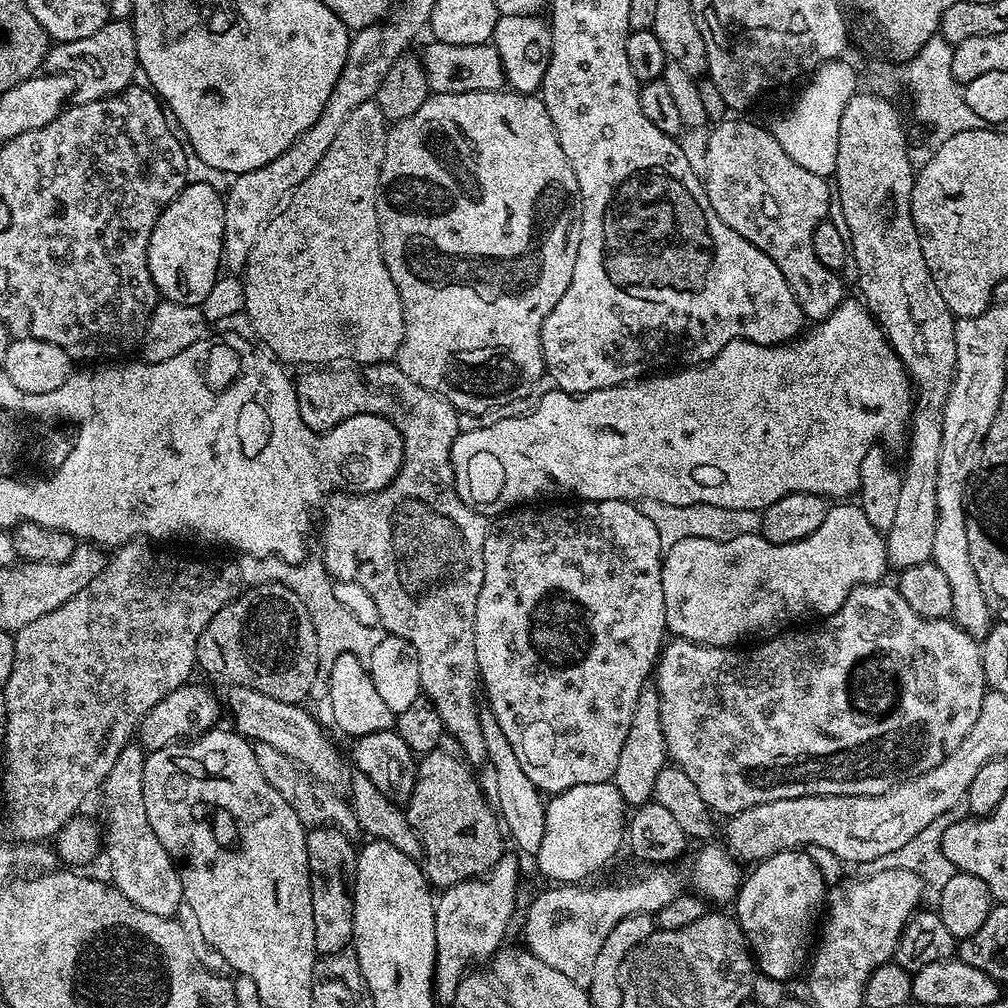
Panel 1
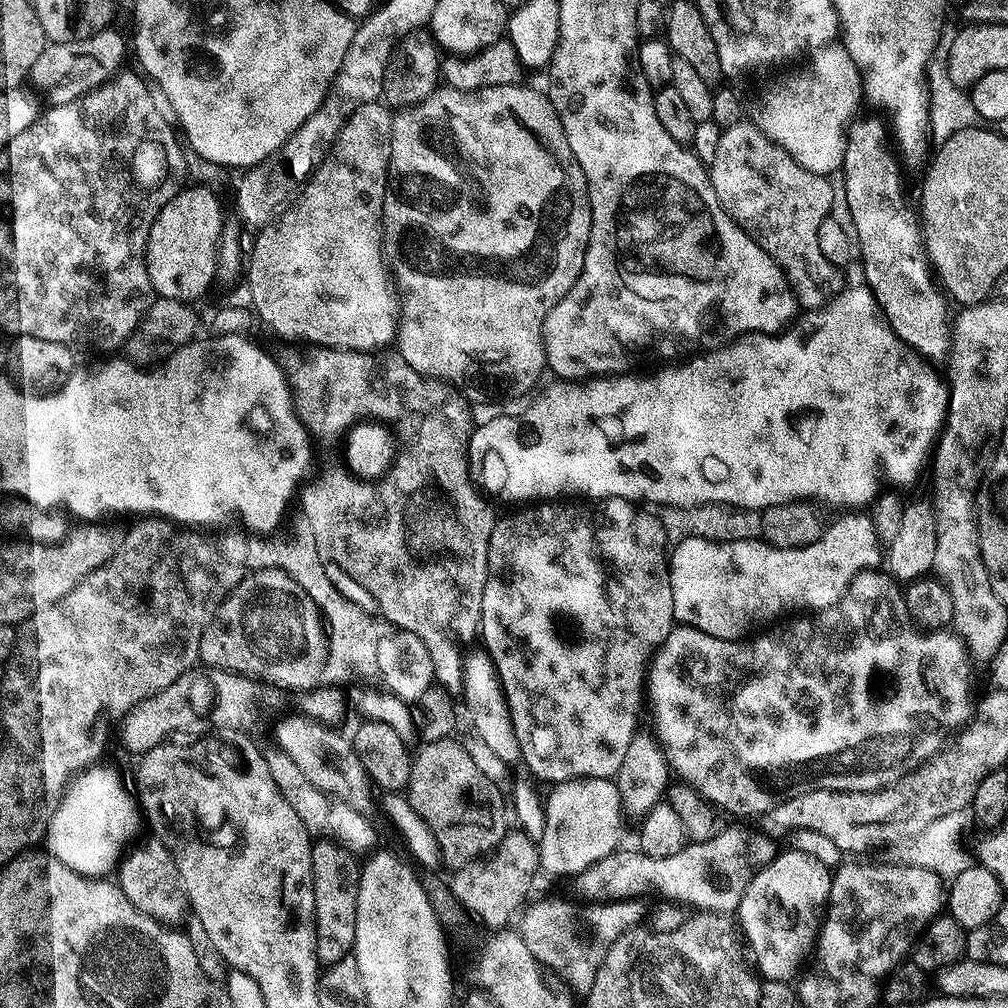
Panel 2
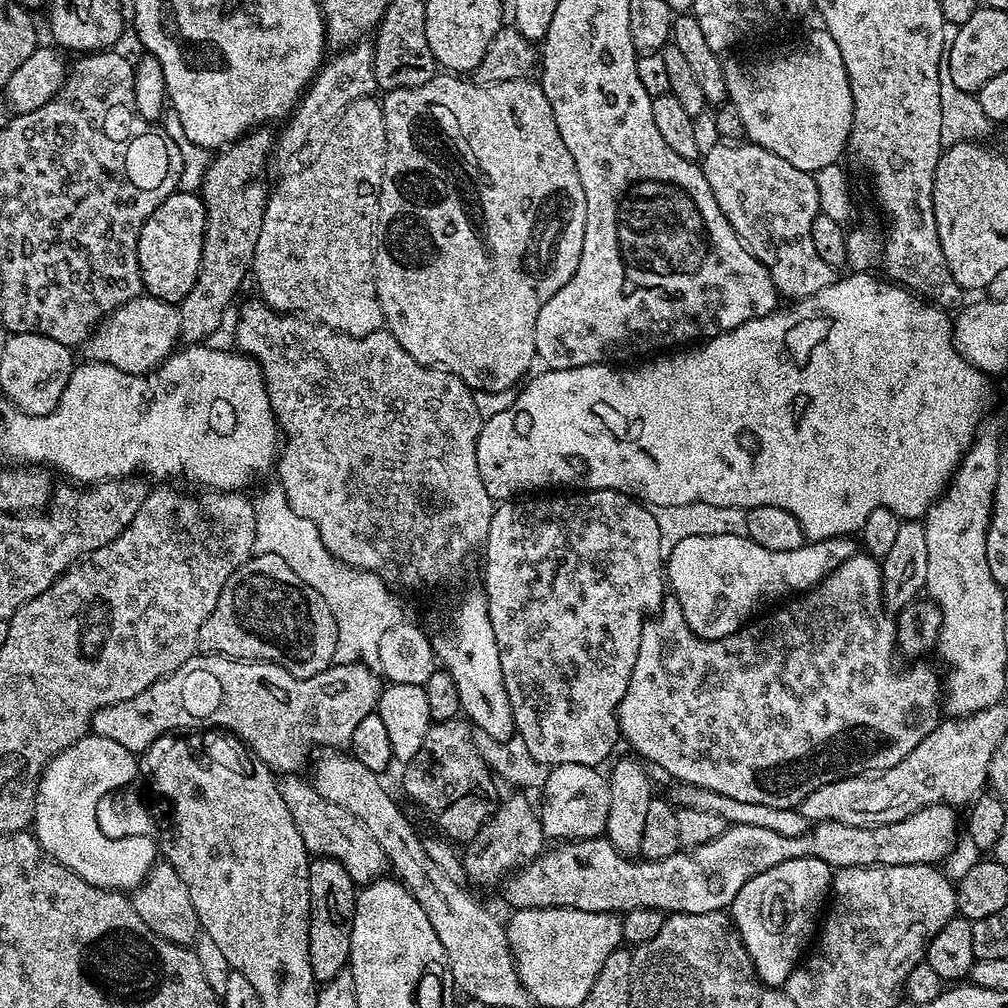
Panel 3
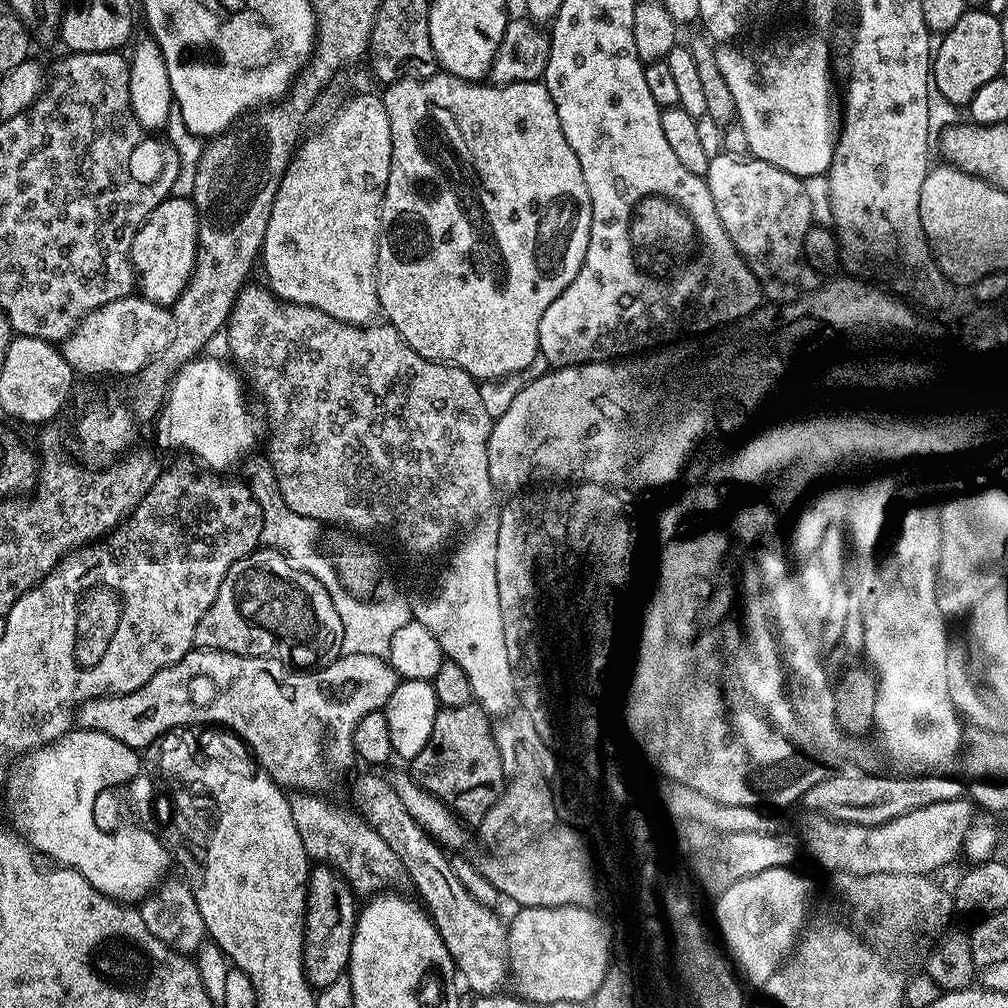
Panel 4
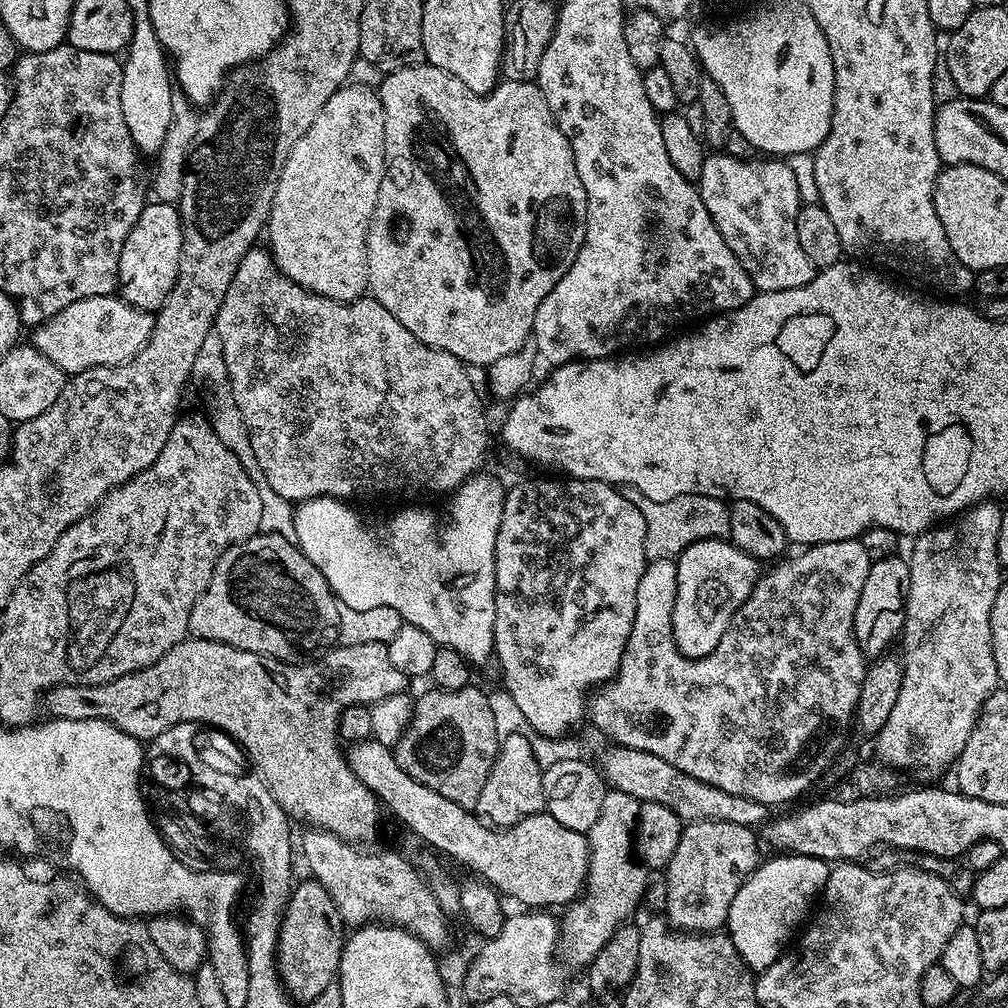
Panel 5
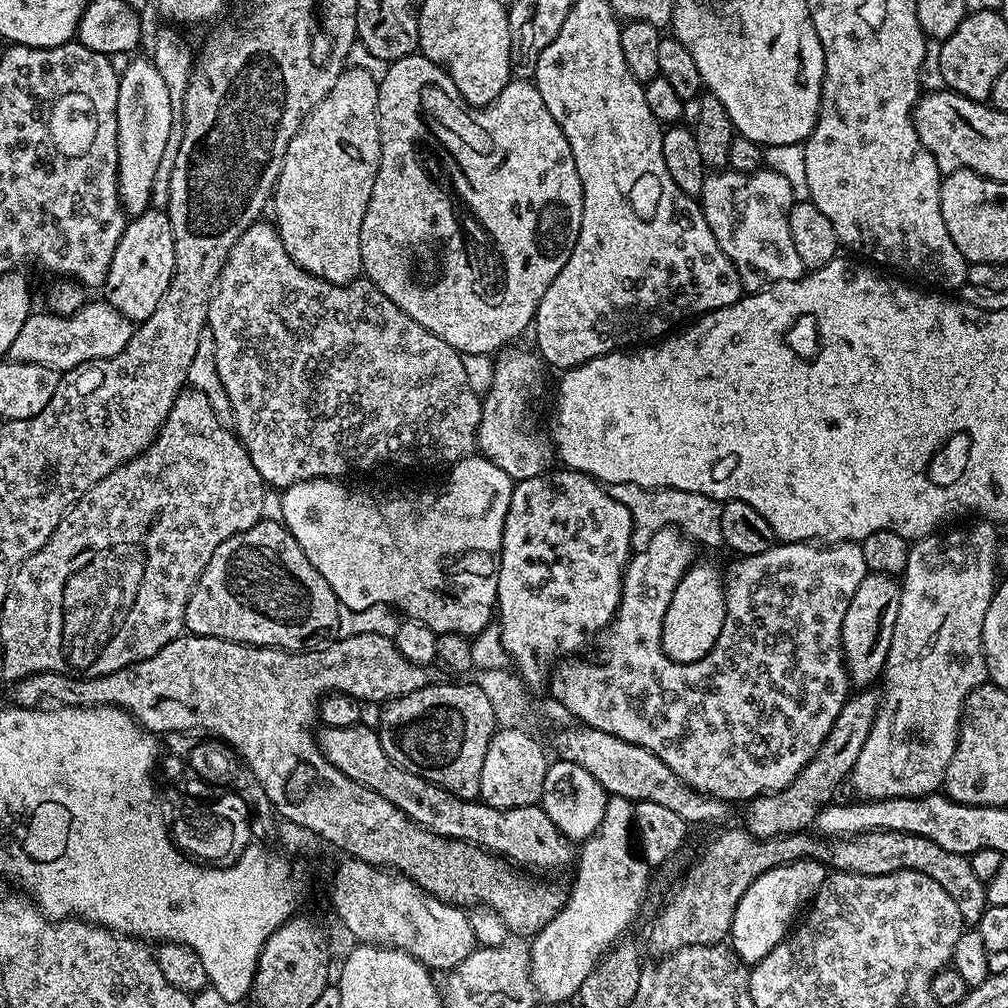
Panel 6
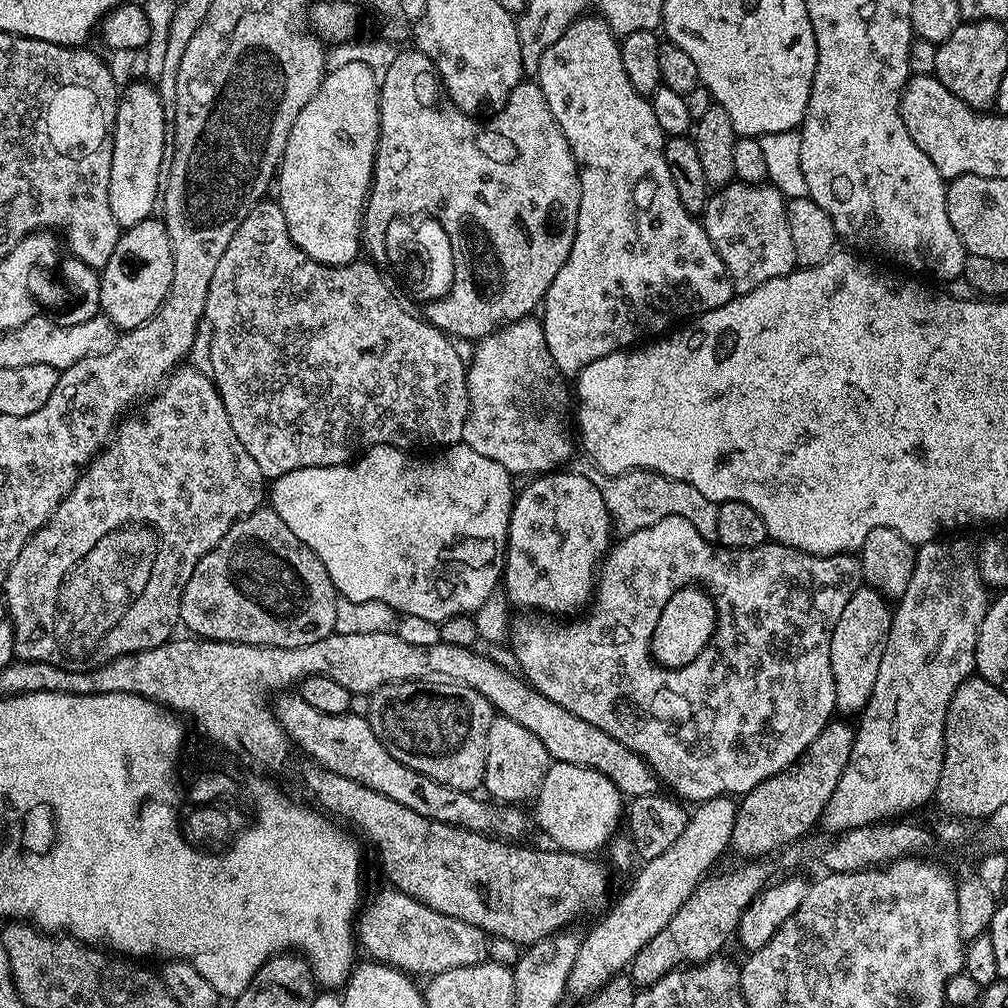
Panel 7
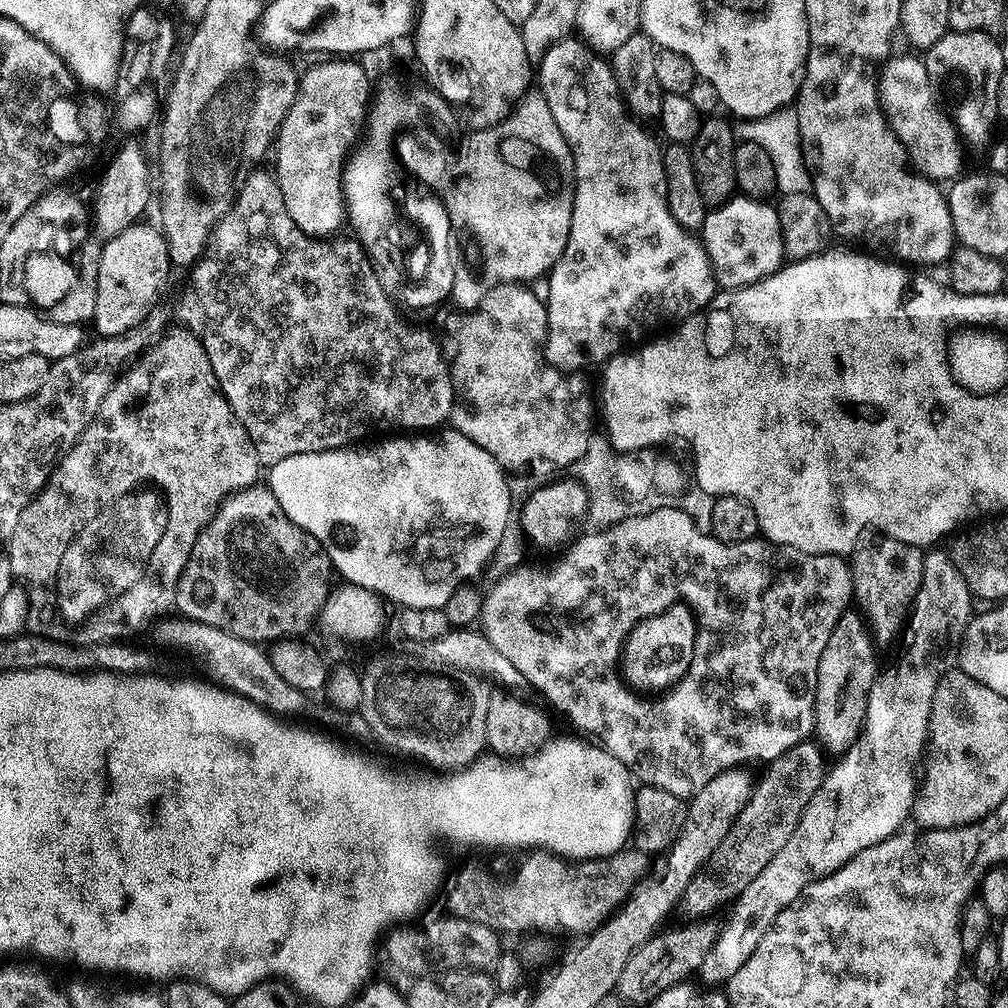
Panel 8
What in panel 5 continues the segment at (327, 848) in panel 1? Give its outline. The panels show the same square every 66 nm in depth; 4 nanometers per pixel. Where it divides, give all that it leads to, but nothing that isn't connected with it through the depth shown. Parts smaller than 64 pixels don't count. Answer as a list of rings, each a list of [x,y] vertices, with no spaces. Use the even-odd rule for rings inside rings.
[[[305,878],[301,884],[299,881],[288,900],[276,947],[276,969],[280,972],[280,981],[297,1005],[307,1006],[337,979],[345,939],[344,919],[342,914],[338,914],[338,906],[334,904],[334,898],[330,898],[326,886],[311,878]]]

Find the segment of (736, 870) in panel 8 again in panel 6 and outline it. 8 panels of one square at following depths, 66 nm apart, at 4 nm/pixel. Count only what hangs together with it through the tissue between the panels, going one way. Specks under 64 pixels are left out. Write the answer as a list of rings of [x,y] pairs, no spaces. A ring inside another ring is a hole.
[[[860,688],[851,693],[839,711],[830,734],[798,778],[794,778],[794,781],[788,783],[782,791],[764,793],[747,803],[742,821],[745,831],[760,839],[768,839],[809,829],[815,823],[817,814],[835,799],[834,794],[842,782],[845,783],[851,775],[854,762],[857,761],[873,720],[877,716],[881,699],[879,691],[874,688]]]

